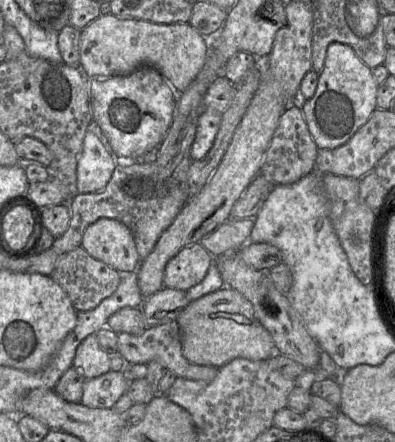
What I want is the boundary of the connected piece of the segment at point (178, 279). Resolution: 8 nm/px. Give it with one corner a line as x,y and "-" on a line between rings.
200,243
186,246
166,265
164,287
188,291
205,278
214,257

